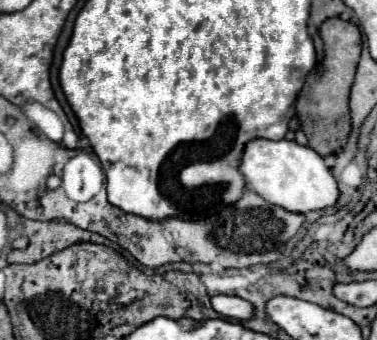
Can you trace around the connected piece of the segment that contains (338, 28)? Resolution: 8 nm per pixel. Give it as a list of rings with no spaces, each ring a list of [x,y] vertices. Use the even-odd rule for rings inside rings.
[[[339,17],[323,21],[319,27],[323,39],[323,61],[311,69],[307,81],[297,97],[295,113],[301,121],[301,129],[309,139],[309,147],[321,157],[335,153],[345,145],[351,133],[349,119],[349,87],[353,85],[353,75],[357,69],[357,59],[361,55],[361,33],[351,21],[341,21]]]

